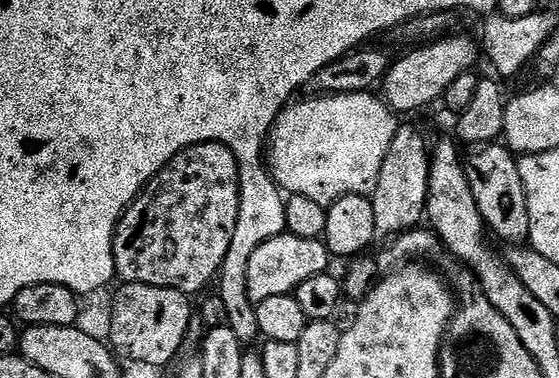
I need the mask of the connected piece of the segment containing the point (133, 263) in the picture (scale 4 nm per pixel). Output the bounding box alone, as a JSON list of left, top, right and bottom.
[113,141,239,295]

